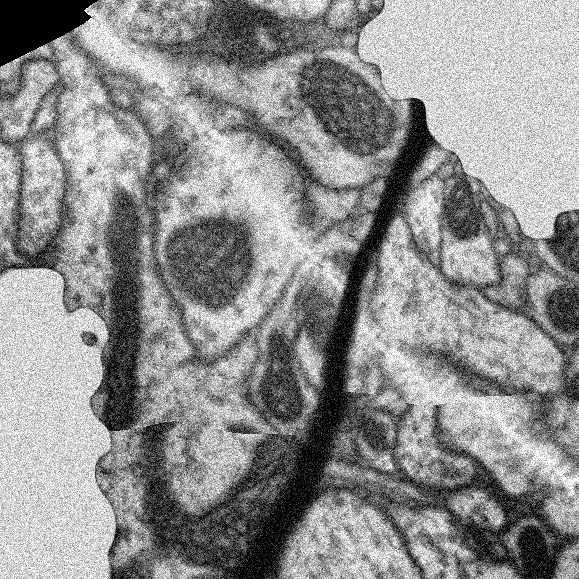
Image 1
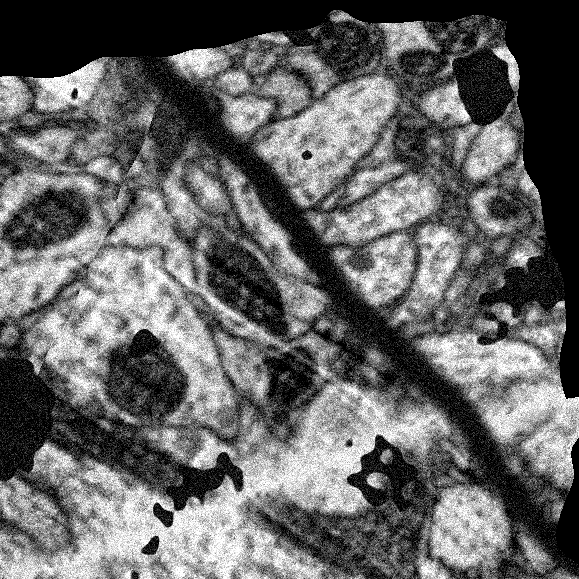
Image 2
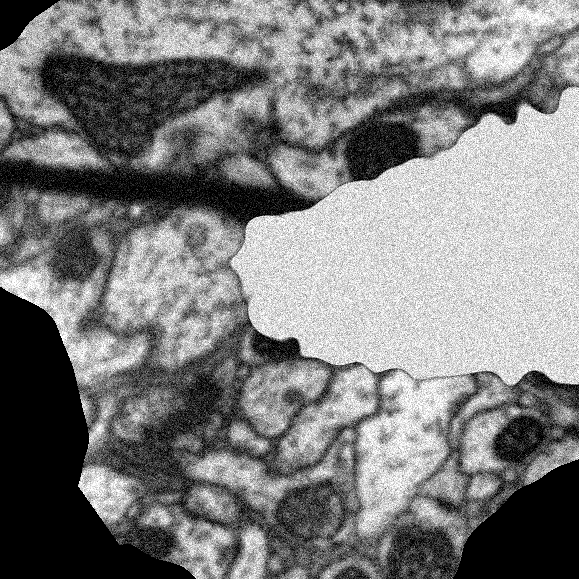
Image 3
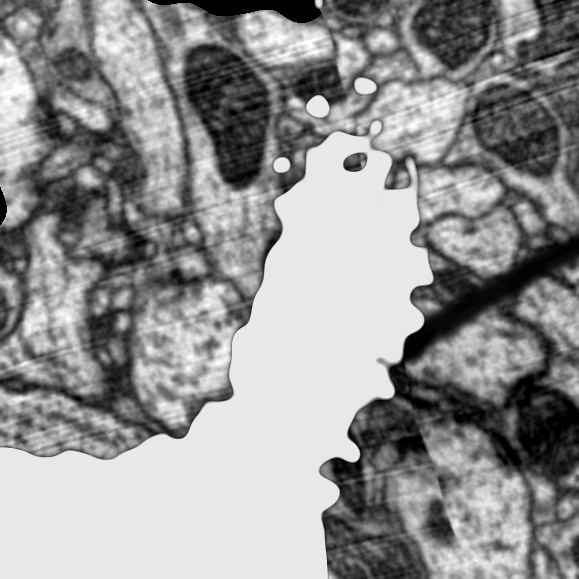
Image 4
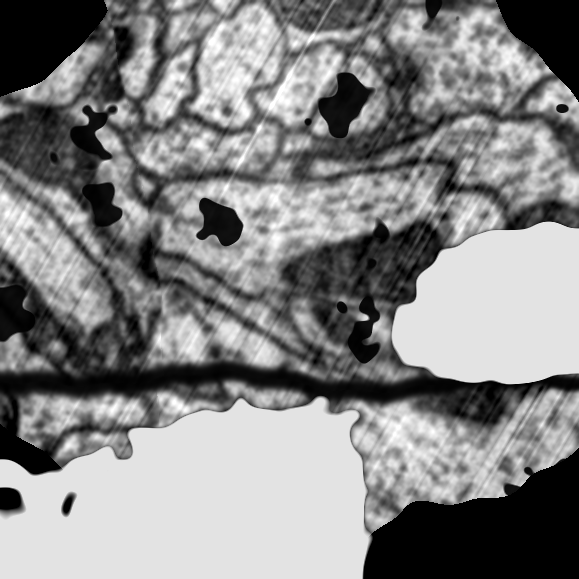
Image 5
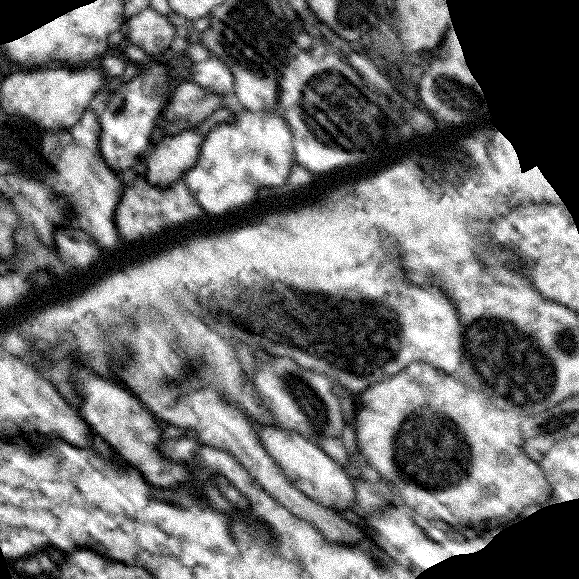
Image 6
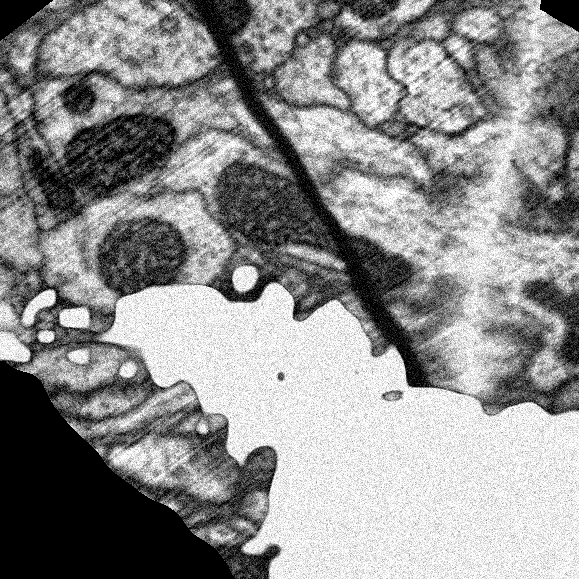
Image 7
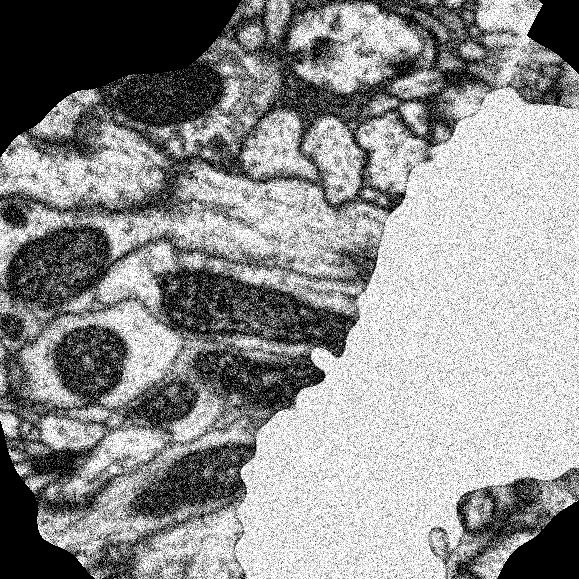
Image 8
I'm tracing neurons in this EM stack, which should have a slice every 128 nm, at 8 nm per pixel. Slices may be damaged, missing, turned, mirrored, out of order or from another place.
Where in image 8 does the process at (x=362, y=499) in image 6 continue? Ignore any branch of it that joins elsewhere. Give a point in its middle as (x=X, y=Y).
(x=67, y=435)

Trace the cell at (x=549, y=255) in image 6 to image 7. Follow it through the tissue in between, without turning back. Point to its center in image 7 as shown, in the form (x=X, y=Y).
(x=123, y=35)

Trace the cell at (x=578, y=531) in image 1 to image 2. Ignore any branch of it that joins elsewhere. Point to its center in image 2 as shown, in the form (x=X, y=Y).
(x=496, y=148)

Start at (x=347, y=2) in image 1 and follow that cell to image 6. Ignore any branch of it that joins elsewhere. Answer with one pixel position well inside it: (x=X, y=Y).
(x=347, y=306)

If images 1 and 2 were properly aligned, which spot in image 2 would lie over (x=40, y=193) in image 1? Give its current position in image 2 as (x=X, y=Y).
(x=13, y=497)

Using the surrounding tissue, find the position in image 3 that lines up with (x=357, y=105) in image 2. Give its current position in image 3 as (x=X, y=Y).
(x=378, y=524)

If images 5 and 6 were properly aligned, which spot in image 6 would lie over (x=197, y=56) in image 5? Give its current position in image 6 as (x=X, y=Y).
(x=206, y=129)

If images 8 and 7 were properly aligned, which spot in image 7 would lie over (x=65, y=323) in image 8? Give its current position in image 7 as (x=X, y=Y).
(x=119, y=219)

